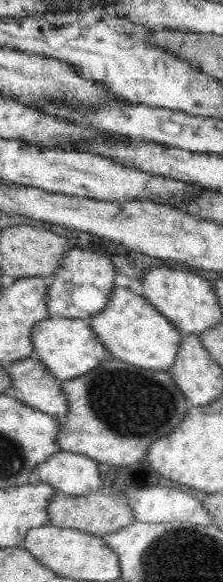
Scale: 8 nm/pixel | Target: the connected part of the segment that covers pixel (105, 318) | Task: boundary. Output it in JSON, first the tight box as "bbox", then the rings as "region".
{"bbox":[88,285,181,372],"region":[[[114,285],[104,309],[88,320],[96,339],[105,347],[108,358],[156,371],[162,369],[166,372],[172,367],[179,349],[181,333],[144,296]]]}

